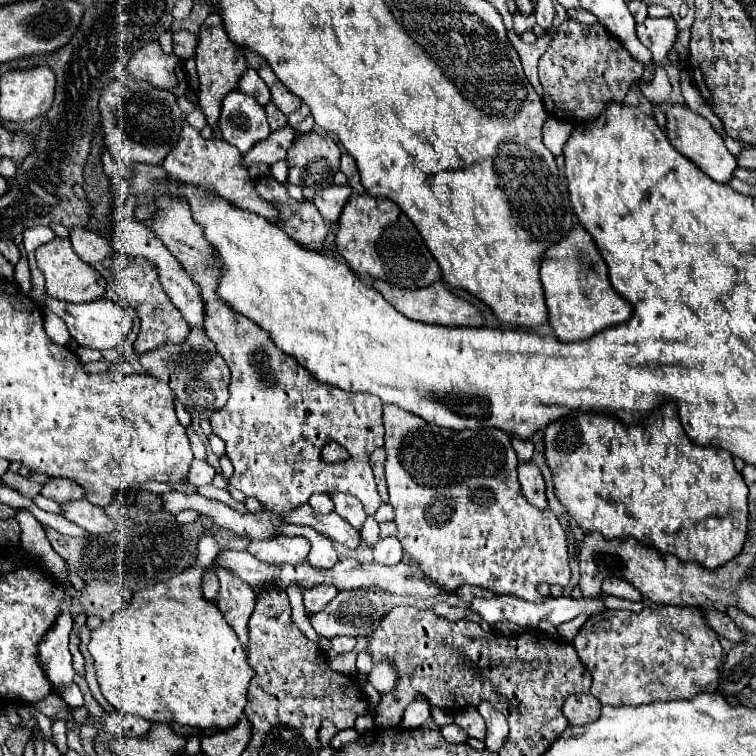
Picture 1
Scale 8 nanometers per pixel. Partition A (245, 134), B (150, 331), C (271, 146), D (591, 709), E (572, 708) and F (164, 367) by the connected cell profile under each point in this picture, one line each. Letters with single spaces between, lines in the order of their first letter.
A
B
C
D E
F

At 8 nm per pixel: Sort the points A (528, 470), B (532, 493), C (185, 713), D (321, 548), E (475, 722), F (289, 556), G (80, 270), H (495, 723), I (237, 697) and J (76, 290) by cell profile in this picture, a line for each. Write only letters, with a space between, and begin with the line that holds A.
A B
C I
D
E
F
G J
H

